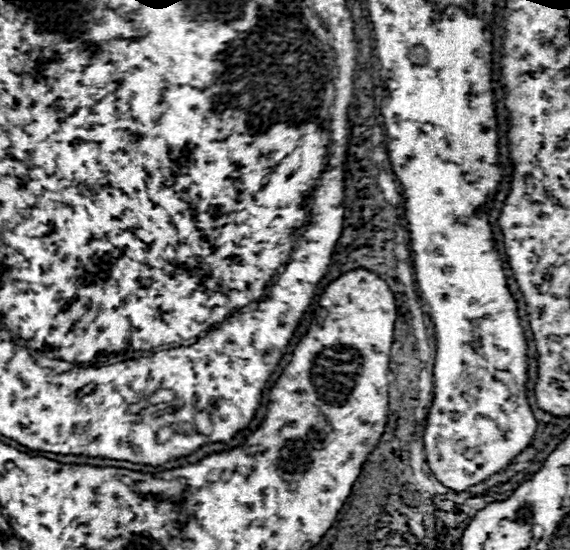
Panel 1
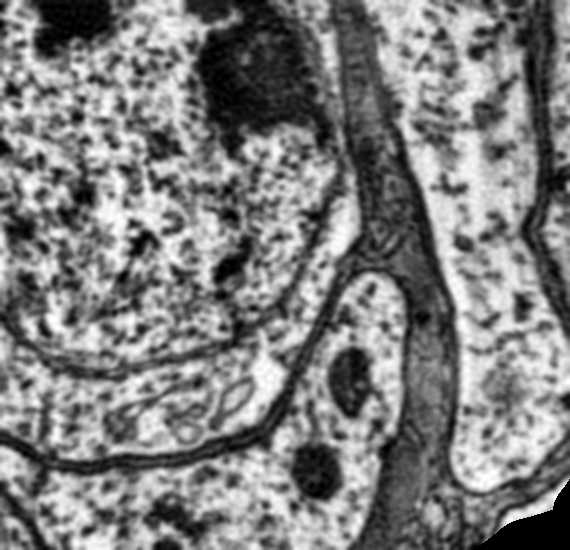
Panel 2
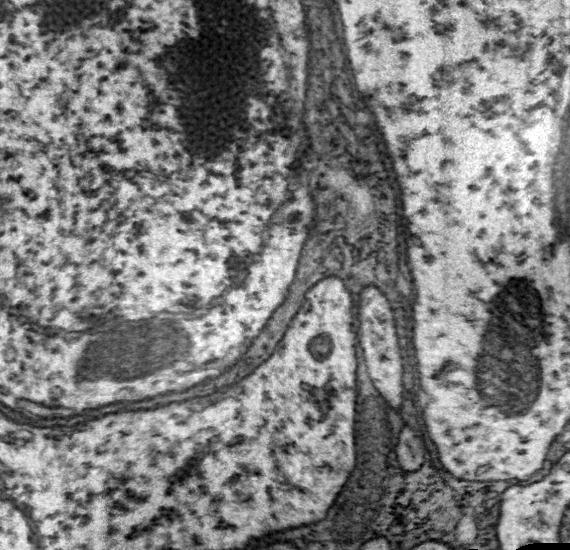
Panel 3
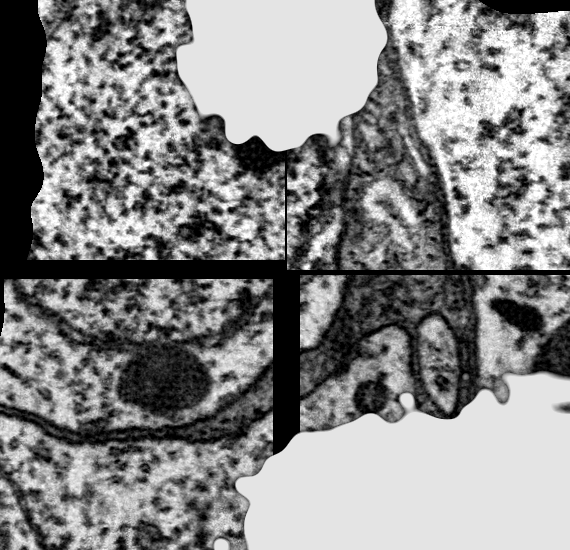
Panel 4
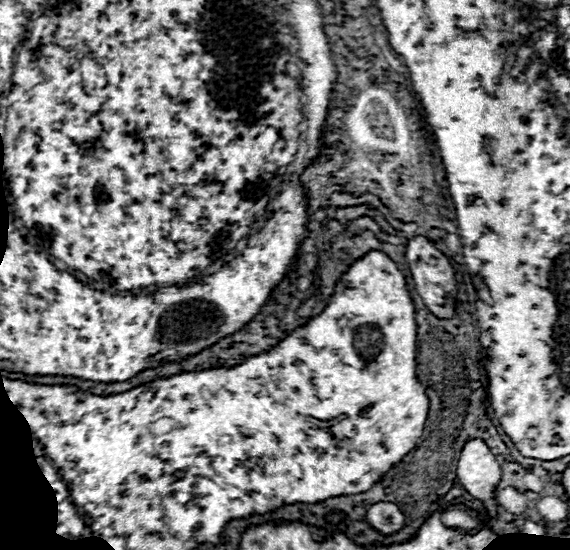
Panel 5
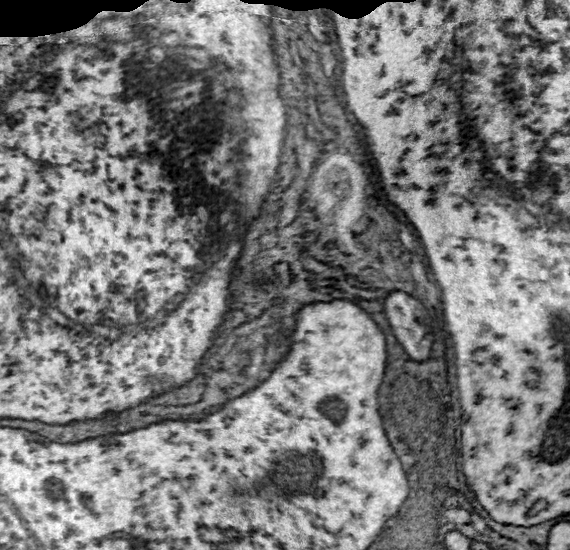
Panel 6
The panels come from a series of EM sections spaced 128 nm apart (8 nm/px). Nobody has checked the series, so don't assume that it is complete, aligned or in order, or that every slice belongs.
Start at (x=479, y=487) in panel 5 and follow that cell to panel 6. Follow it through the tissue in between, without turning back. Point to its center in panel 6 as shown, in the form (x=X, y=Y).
(x=458, y=545)

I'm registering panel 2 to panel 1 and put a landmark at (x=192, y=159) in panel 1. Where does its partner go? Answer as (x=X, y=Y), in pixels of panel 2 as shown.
(x=212, y=155)

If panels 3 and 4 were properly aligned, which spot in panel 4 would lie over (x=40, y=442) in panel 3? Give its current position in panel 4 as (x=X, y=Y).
(x=72, y=473)

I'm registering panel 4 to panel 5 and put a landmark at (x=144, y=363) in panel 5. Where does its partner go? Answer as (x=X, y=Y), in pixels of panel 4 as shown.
(x=110, y=408)

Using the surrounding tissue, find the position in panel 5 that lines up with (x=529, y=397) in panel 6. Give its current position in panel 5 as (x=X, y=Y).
(x=548, y=339)

